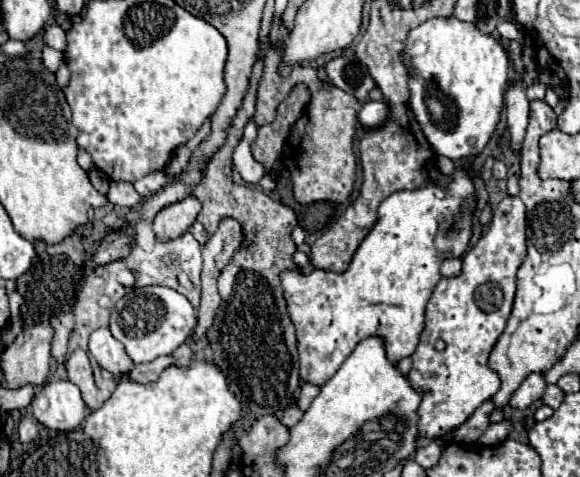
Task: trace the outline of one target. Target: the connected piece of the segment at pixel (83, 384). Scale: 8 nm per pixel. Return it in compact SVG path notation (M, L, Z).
M76 349L72 355L68 355L68 359L66 359L66 371L68 371L68 379L74 385L78 385L78 389L82 391L82 399L84 399L86 407L90 411L94 411L98 407L96 385L94 385L92 367L90 367L90 361L88 361L86 351Z

